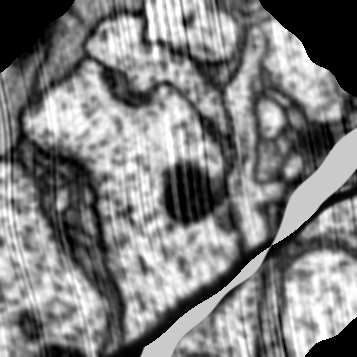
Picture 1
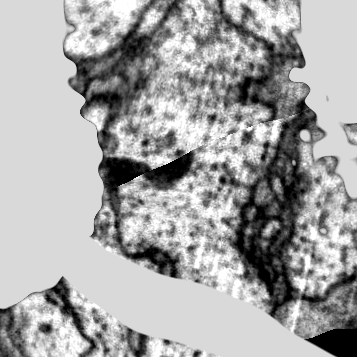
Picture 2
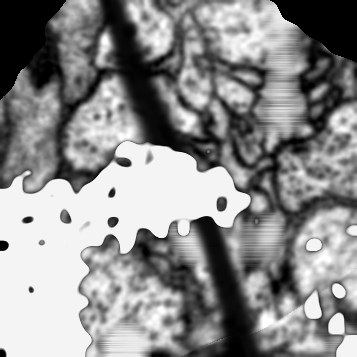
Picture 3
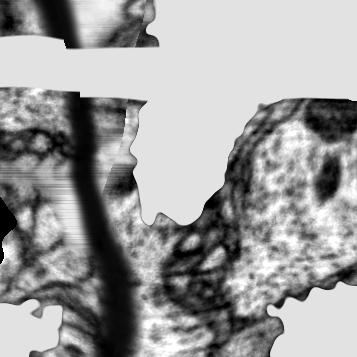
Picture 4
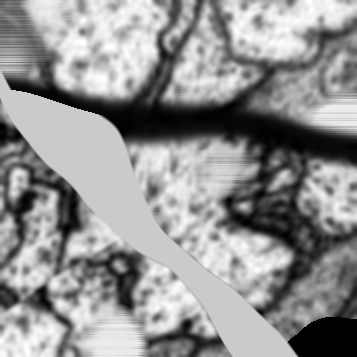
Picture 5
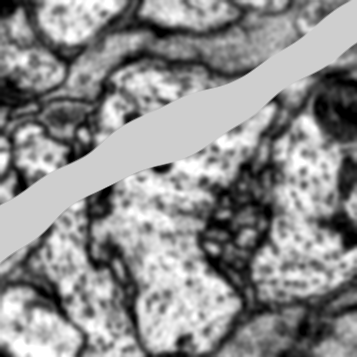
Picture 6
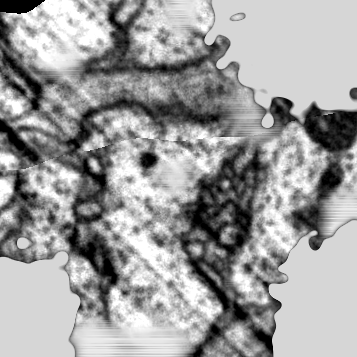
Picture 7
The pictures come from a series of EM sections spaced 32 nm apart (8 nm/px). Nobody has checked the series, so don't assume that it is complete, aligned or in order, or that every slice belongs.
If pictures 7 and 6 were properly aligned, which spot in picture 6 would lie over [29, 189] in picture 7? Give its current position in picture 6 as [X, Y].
[21, 165]

